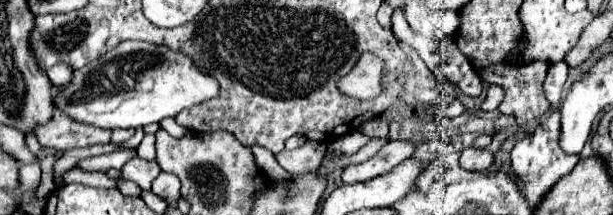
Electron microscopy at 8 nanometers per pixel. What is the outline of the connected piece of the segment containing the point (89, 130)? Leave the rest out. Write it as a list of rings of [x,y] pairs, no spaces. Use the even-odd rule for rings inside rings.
[[[54,111],[54,117],[46,123],[36,127],[36,137],[44,147],[56,147],[60,151],[74,149],[74,147],[90,147],[98,143],[108,143],[110,131],[82,125],[64,115],[62,111]]]

